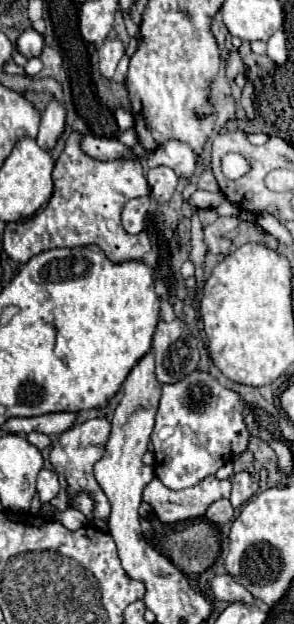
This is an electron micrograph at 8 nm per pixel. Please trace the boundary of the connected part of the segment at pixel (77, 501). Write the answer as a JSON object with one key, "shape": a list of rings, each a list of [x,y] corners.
{"shape":[[[79,492],[75,494],[75,498],[71,500],[71,506],[75,506],[79,512],[83,512],[89,520],[93,520],[93,508],[95,508],[95,502],[93,498],[87,494],[87,492]]]}

